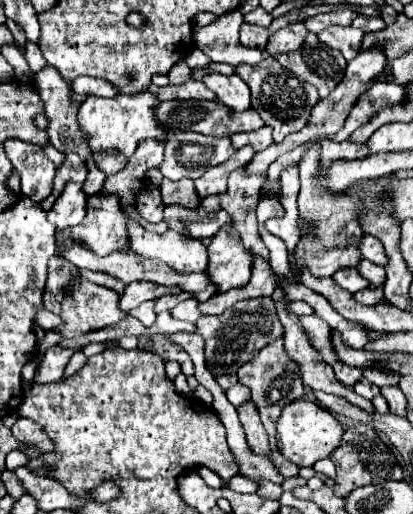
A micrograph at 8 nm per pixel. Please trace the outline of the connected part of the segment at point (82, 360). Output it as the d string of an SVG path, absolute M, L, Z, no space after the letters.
M76 352L76 354L72 356L72 360L68 362L68 366L66 366L66 372L64 372L64 378L66 378L66 376L70 378L70 376L78 372L78 370L80 370L80 368L82 368L84 364L86 364L86 356L84 356L82 352Z

